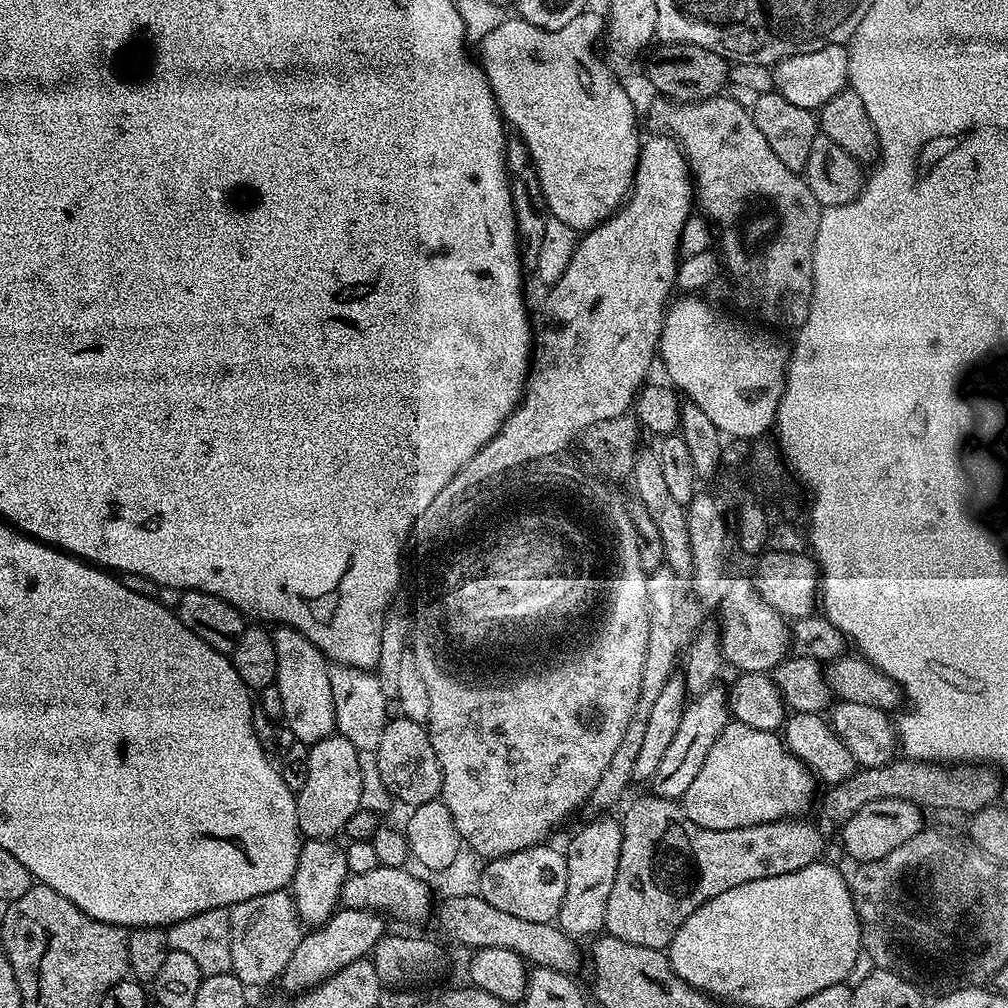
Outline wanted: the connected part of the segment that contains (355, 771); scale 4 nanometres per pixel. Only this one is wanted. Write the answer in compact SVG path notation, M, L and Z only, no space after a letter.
M333 734L322 738L322 742L311 745L308 749L308 773L306 774L306 786L302 786L302 790L296 793L296 813L298 814L298 826L301 833L309 840L327 840L329 838L336 838L344 831L344 827L350 820L350 816L355 814L362 807L362 801L360 799L364 796L364 772L360 769L360 759L362 759L362 753L355 748L353 742L350 742L346 737L339 734Z

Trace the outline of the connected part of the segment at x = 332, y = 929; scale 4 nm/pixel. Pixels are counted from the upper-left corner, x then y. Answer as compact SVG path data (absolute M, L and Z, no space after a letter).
M345 908L332 913L325 924L305 931L296 940L296 949L290 962L284 968L282 983L299 994L309 988L317 988L323 980L328 980L338 970L350 966L350 962L363 960L386 934L385 917L378 912L368 912L365 908Z

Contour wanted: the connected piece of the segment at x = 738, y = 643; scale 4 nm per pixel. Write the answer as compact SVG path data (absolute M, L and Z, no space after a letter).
M733 578L727 583L726 594L716 609L720 618L720 644L725 661L736 668L735 671L746 673L771 673L783 663L789 653L789 627L785 617L773 610L756 593L751 579Z

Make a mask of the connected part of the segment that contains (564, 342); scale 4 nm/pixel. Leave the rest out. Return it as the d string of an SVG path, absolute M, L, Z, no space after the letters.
M667 134L652 135L656 136L650 137L649 140L647 137L641 143L640 160L636 164L636 176L632 179L632 191L628 193L624 203L608 219L594 228L587 229L577 239L574 258L570 258L570 266L566 266L562 278L558 278L558 282L545 291L548 293L544 296L544 305L541 306L540 313L537 316L535 313L534 323L532 324L532 358L528 370L528 380L524 384L524 394L520 398L520 403L506 418L506 422L498 430L498 434L494 434L494 438L490 438L490 442L486 442L486 446L482 446L482 450L478 450L478 454L474 454L474 458L470 458L470 462L466 462L466 466L462 466L458 470L458 474L454 474L454 478L450 478L448 488L443 488L437 495L435 504L430 504L428 507L429 513L439 513L440 509L453 503L455 497L460 495L460 492L464 492L466 488L470 488L479 483L480 480L484 480L484 477L491 476L492 472L500 471L501 468L513 469L522 466L524 463L534 463L538 460L559 457L563 453L560 451L571 440L573 443L587 428L594 426L596 422L606 422L610 418L623 416L635 405L637 394L640 393L640 389L644 387L649 379L648 371L651 370L652 363L655 365L658 360L660 331L664 325L664 313L669 307L670 297L673 295L671 292L674 292L676 288L676 269L678 267L678 257L681 255L680 235L689 216L693 215L694 212L694 181L683 148L673 137Z

